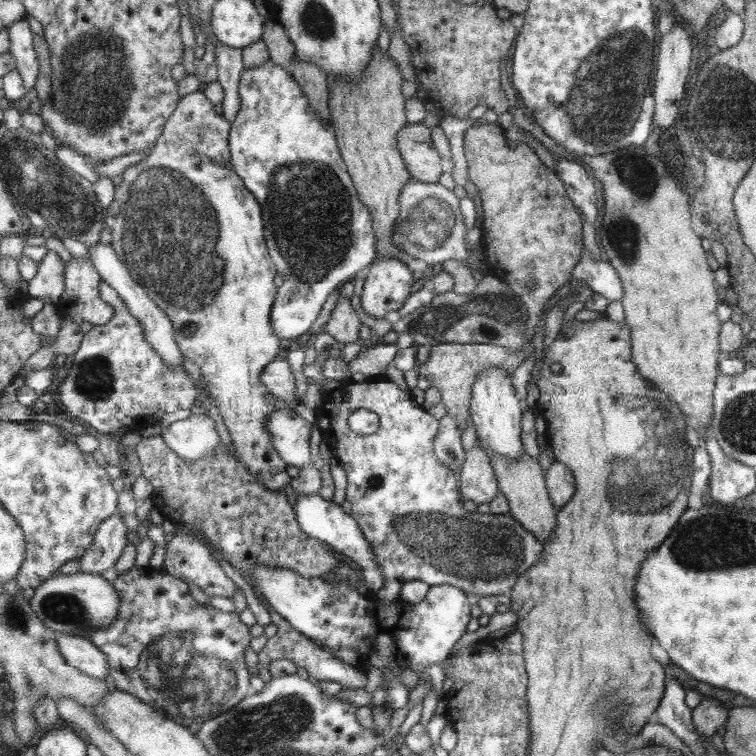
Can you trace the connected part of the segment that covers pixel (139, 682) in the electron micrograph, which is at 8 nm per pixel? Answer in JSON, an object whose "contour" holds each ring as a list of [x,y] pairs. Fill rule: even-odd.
{"contour":[[[132,567],[129,571],[118,576],[115,581],[115,587],[118,589],[121,598],[121,607],[119,617],[113,622],[113,625],[108,625],[103,629],[97,631],[88,631],[85,637],[94,641],[96,646],[99,646],[111,660],[112,670],[111,676],[114,684],[125,691],[130,691],[139,699],[143,699],[145,703],[155,707],[160,714],[165,715],[173,722],[179,723],[181,726],[189,727],[190,724],[204,724],[204,722],[212,721],[216,716],[227,712],[238,705],[249,692],[249,678],[251,674],[246,669],[246,662],[244,658],[245,648],[250,644],[250,632],[248,626],[244,626],[238,618],[238,613],[218,612],[218,609],[206,608],[206,605],[200,606],[188,592],[186,582],[178,580],[172,574],[164,574],[164,572],[154,572],[154,567]]]}

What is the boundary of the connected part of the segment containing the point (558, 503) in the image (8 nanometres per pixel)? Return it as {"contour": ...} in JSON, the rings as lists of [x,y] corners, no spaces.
{"contour":[[[552,460],[546,471],[547,490],[556,508],[562,508],[575,496],[575,477],[564,463]]]}

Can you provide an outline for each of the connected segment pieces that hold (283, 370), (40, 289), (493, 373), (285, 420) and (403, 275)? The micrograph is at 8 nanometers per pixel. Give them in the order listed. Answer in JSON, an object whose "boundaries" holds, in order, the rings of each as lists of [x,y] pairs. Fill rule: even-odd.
{"boundaries":[[[[276,358],[276,362],[272,361],[272,366],[268,366],[268,370],[263,370],[261,380],[264,382],[264,387],[268,388],[268,393],[286,400],[291,407],[301,403],[295,393],[295,376],[286,358]]],[[[51,251],[44,262],[39,264],[39,273],[30,282],[30,295],[46,303],[60,304],[66,292],[67,262],[58,252]]],[[[496,367],[484,369],[472,393],[470,415],[476,428],[477,444],[491,454],[498,453],[511,459],[522,457],[524,450],[520,441],[520,419],[523,407],[512,386],[511,373]]],[[[279,408],[267,418],[267,430],[271,433],[271,442],[284,462],[298,468],[312,464],[310,462],[310,432],[312,423],[294,413],[293,408]]],[[[394,258],[377,259],[367,272],[361,304],[372,318],[385,318],[388,312],[403,309],[407,302],[414,278],[406,264]]]]}

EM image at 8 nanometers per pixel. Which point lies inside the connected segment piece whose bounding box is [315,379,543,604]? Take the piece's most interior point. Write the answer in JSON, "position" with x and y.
{"position":[408,505]}

